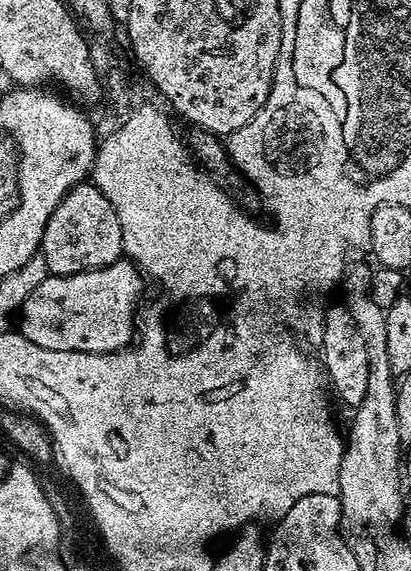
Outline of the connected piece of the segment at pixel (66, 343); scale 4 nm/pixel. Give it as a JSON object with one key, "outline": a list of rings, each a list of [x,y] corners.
{"outline":[[[123,257],[112,265],[92,269],[84,273],[71,275],[47,274],[36,289],[24,301],[20,314],[16,319],[17,330],[21,331],[32,345],[40,345],[40,349],[49,351],[83,351],[84,353],[108,353],[121,351],[130,346],[136,335],[136,312],[142,299],[142,283],[144,276],[136,263]]]}

